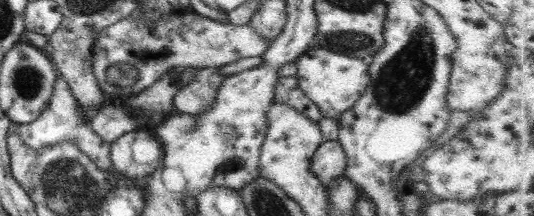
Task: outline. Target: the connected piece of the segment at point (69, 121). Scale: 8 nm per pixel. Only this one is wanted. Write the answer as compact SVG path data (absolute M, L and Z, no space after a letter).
M58 76L53 84L53 93L49 103L40 116L28 124L17 124L16 130L26 146L34 149L42 149L45 146L56 144L62 141L73 142L94 164L98 170L110 173L114 170L111 161L110 147L111 143L106 143L96 132L88 125L90 119L83 112L79 102L70 92L70 86L61 76Z

